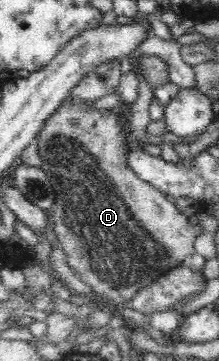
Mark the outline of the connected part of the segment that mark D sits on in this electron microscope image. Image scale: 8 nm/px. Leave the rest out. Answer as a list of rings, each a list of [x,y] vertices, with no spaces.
[[[67,96],[56,112],[45,120],[35,139],[41,168],[49,176],[55,189],[52,207],[54,230],[67,252],[69,264],[77,270],[81,280],[93,288],[95,295],[88,304],[78,306],[52,292],[51,269],[46,262],[35,259],[21,270],[27,286],[51,296],[53,307],[48,313],[65,314],[68,318],[73,318],[77,325],[85,322],[95,308],[104,308],[105,302],[113,302],[115,305],[125,303],[137,291],[151,285],[162,273],[167,273],[172,267],[189,260],[196,253],[194,241],[202,233],[199,224],[189,226],[188,217],[179,212],[175,204],[169,202],[166,194],[141,180],[133,169],[129,168],[127,155],[131,150],[132,141],[128,131],[129,122],[123,117],[121,109],[94,109],[92,102]]]

